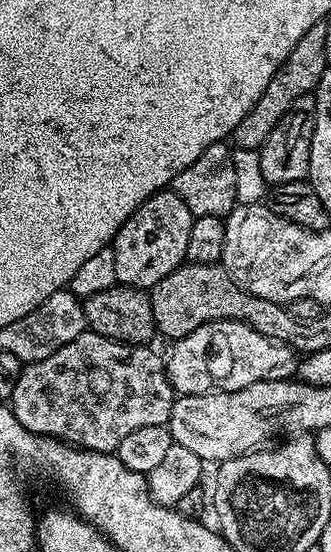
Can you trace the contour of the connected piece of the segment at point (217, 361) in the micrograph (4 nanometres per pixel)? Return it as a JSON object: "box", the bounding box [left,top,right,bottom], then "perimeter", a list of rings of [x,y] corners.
{"box":[164,321,299,397],"perimeter":[[[212,321],[195,327],[191,335],[183,335],[172,342],[169,357],[164,358],[167,379],[174,394],[186,397],[200,393],[226,393],[251,387],[260,381],[284,381],[299,369],[299,353],[270,337],[264,337],[242,321]]]}

